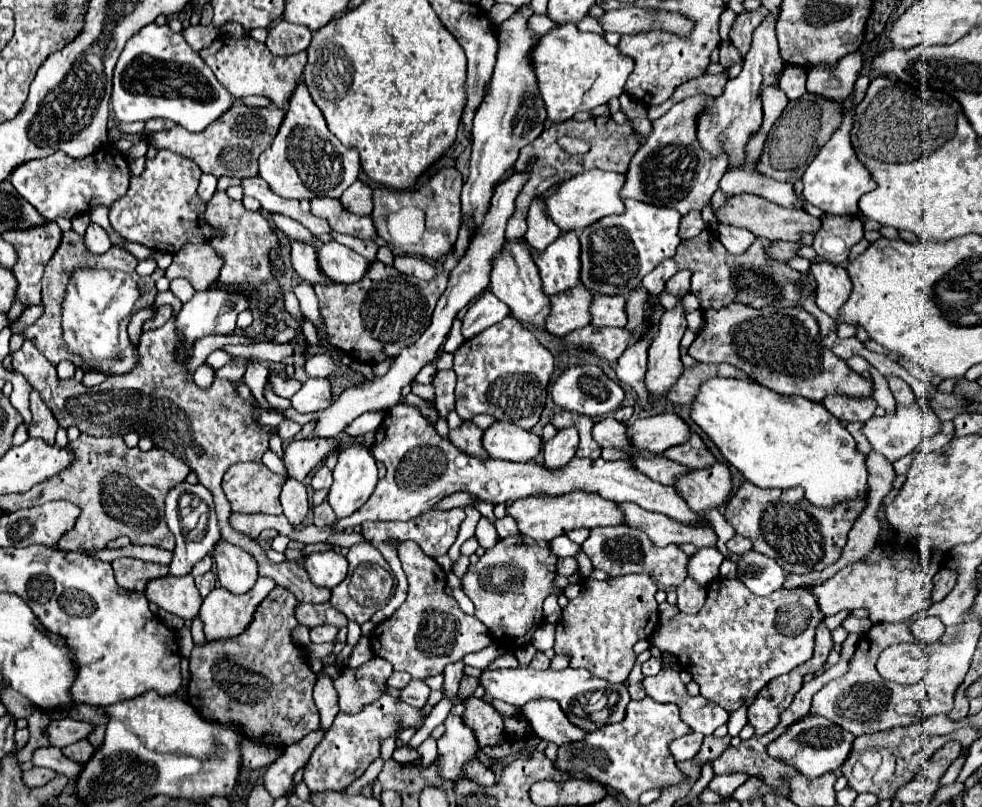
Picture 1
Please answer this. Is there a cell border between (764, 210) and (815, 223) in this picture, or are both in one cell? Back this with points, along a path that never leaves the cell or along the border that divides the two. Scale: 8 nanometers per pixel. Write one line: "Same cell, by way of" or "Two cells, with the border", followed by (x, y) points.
Same cell, by way of (790, 217)

